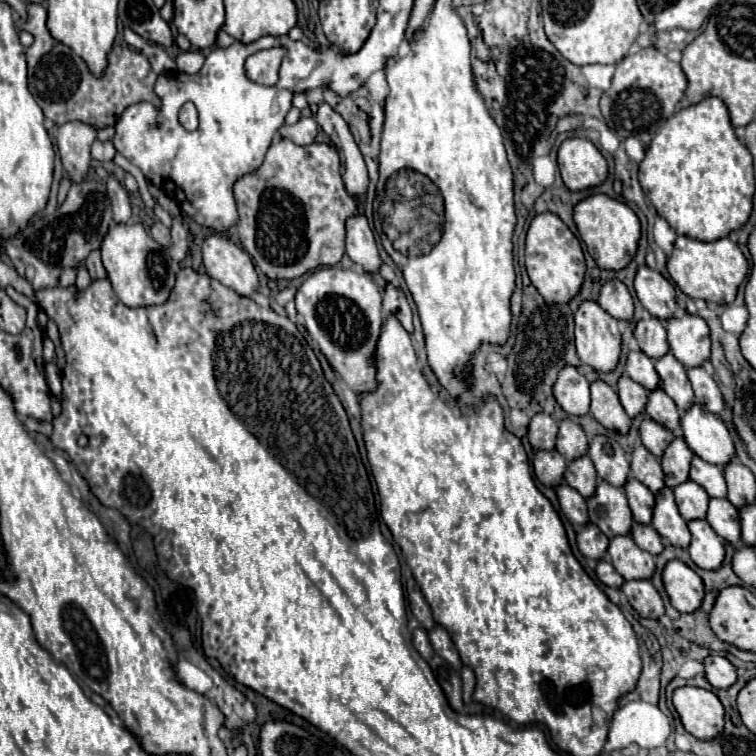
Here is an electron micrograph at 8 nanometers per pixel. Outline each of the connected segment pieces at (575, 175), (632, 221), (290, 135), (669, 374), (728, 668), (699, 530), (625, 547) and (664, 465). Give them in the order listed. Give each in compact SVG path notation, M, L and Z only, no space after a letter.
M565 139L557 151L557 163L565 185L573 191L595 187L607 177L607 161L589 139Z
M603 193L591 195L575 205L573 221L577 225L581 239L587 245L589 255L595 259L595 263L601 269L623 269L635 255L641 227L639 227L637 215L625 203L621 203L609 195L603 195Z
M301 117L295 125L283 125L279 133L295 145L311 145L317 137L317 123L305 123L305 117Z
M665 353L663 357L659 357L655 361L655 369L661 379L661 389L675 401L675 405L681 411L689 409L689 405L693 405L695 397L693 397L693 389L689 385L685 367L671 353Z
M709 655L709 657L705 657L703 667L705 667L705 675L707 675L709 683L713 687L717 687L717 689L727 689L737 679L735 667L723 655Z
M705 519L689 521L689 531L693 537L689 545L689 555L693 563L701 569L717 569L725 557L721 537Z
M629 535L613 537L607 547L607 557L617 573L627 581L637 577L649 579L655 571L655 557L637 547Z
M681 437L669 443L669 447L661 457L661 469L665 473L665 485L669 485L669 489L689 479L691 457L693 457L693 451L685 445L685 441L681 441Z

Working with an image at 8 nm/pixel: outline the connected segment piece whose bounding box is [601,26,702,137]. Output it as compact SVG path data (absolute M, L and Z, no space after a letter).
M702 26L691 31L678 27L671 31L659 31L655 28L657 32L676 33L676 43L673 38L669 40L672 45L670 49L661 51L655 47L647 47L641 49L637 55L627 55L623 61L617 63L613 83L601 97L601 113L607 125L617 135L621 137L631 137L639 133L653 135L675 113L675 107L681 101L687 87L687 79L680 65L683 49L695 39L696 33L701 28Z

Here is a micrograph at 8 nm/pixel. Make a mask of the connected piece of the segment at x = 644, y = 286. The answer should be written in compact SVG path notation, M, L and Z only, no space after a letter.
M641 265L635 275L635 293L641 305L657 319L671 317L675 313L675 289L655 269Z

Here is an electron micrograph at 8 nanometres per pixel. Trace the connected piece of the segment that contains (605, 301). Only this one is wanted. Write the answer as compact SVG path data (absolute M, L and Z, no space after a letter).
M611 279L601 287L597 303L615 319L629 321L633 317L631 293L619 279Z

